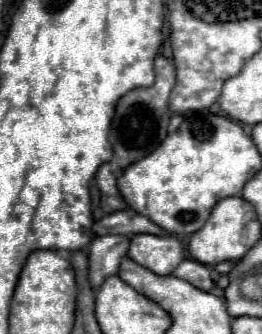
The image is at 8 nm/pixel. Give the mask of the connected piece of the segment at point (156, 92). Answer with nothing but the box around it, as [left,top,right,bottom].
[95,54,177,212]

